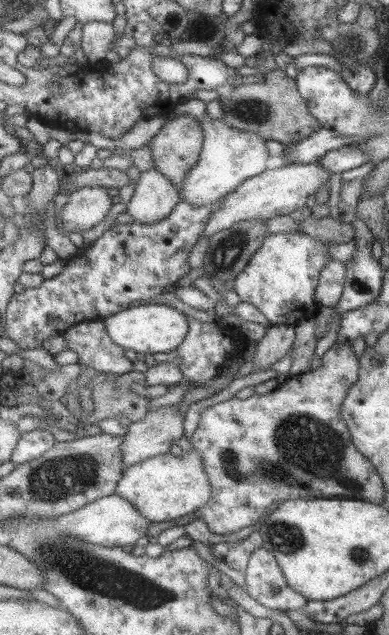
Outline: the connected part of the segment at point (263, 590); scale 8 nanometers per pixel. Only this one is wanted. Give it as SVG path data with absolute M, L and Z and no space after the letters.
M265 548L251 551L242 574L249 597L266 609L298 610L307 602L286 583L274 556Z

